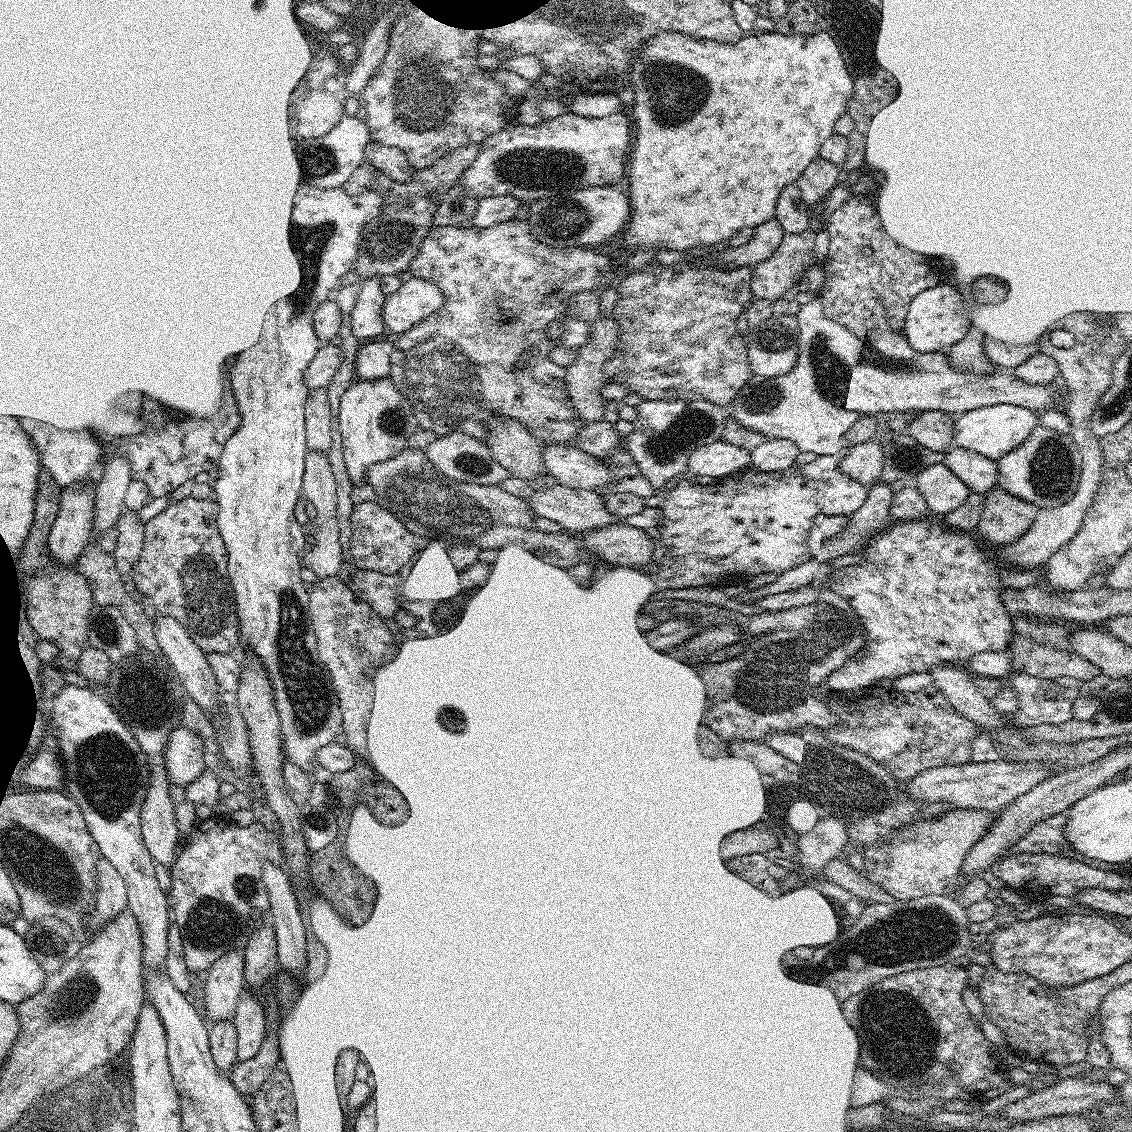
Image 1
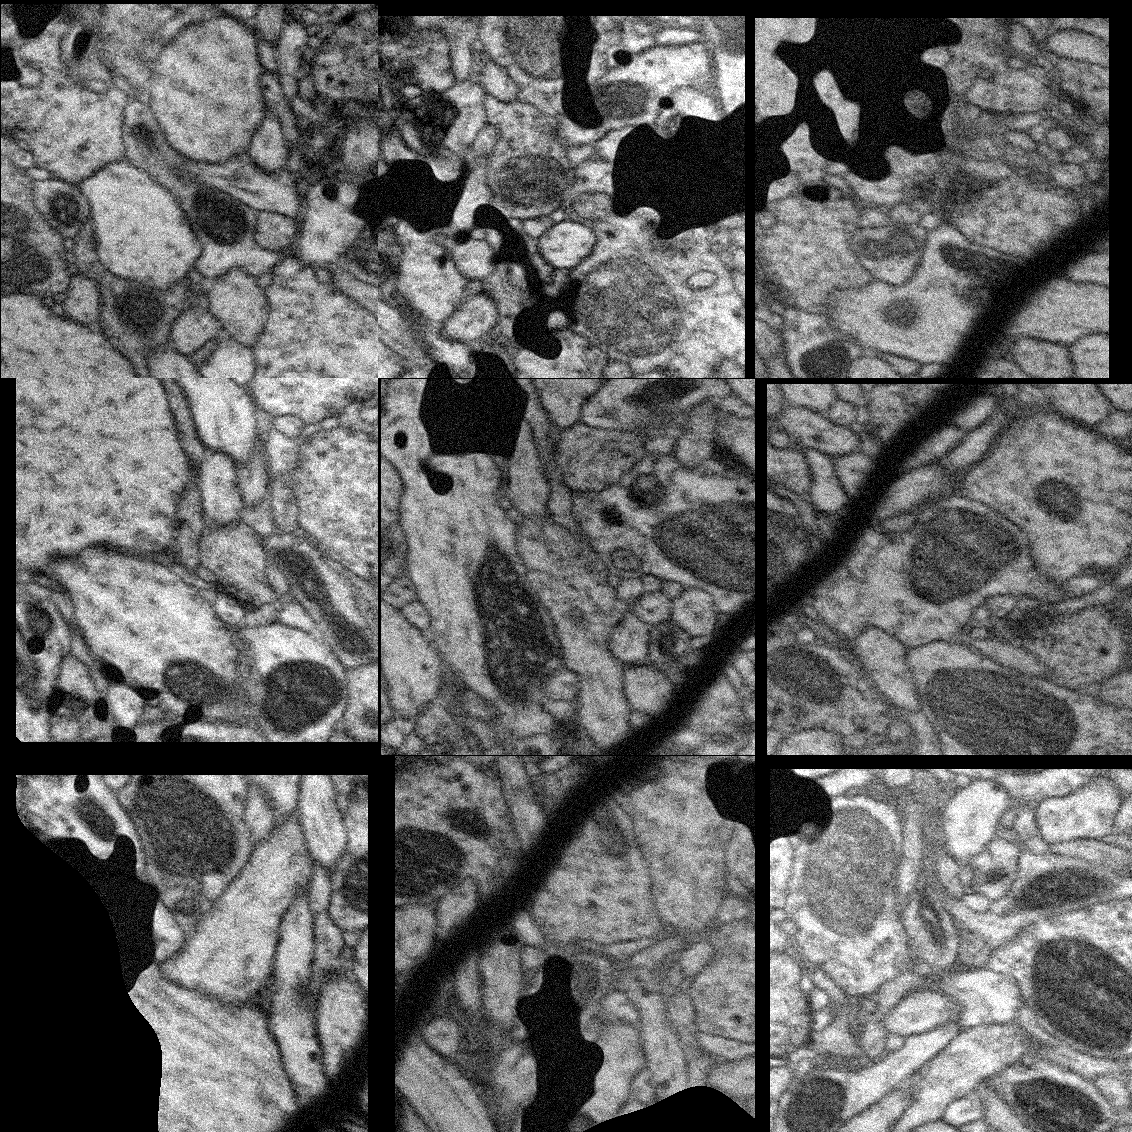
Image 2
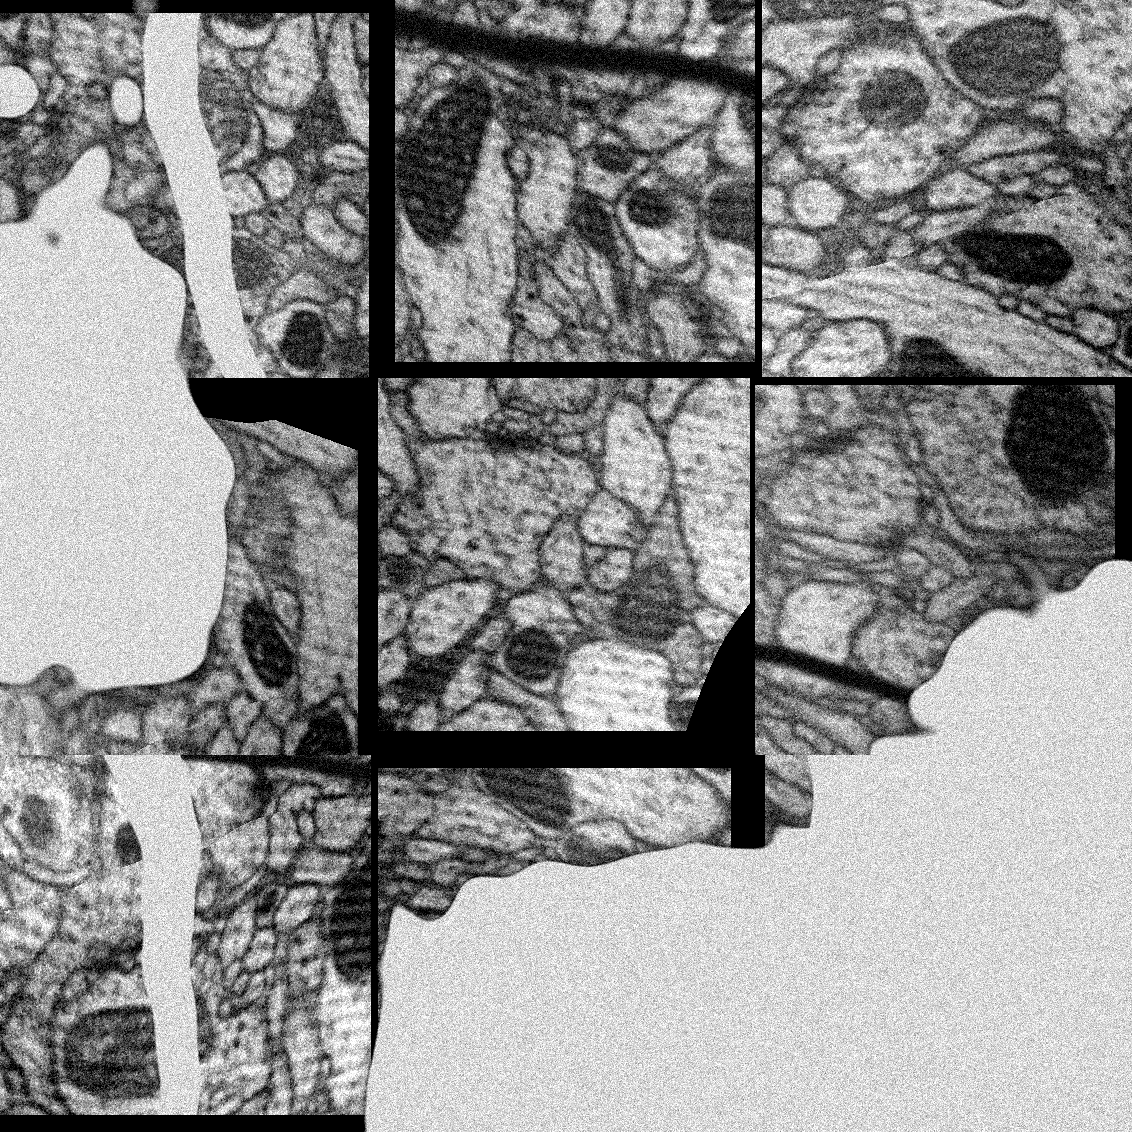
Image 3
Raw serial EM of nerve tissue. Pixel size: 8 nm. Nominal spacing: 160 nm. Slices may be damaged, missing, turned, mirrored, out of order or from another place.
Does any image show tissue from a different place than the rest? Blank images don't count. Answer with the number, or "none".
none

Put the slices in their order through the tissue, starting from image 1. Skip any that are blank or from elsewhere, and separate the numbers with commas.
1, 2, 3

